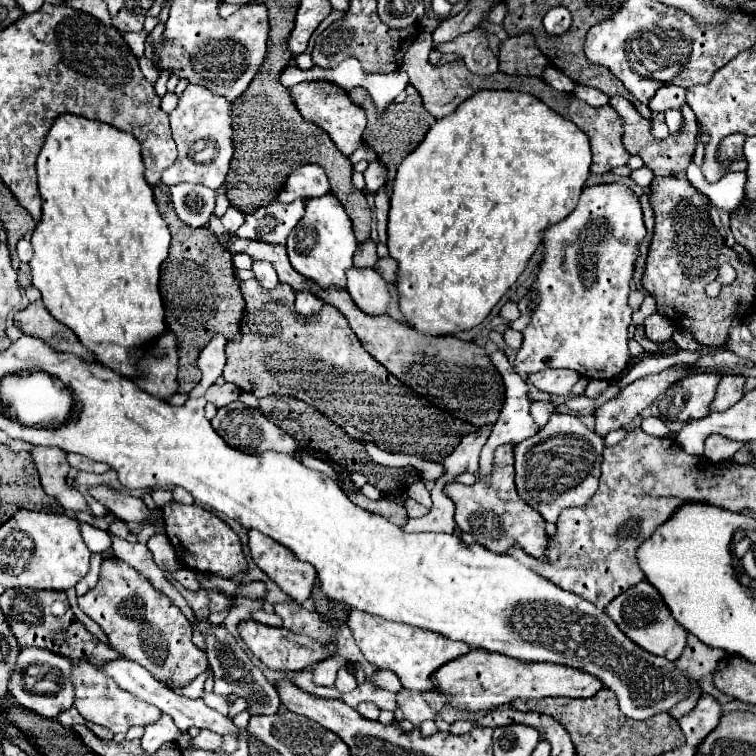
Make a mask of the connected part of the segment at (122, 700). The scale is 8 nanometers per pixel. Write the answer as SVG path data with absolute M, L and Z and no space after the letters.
M88 663L74 665L72 677L74 677L72 681L76 685L76 701L74 701L74 707L80 711L80 715L86 721L104 725L112 733L126 733L134 725L146 727L150 723L156 723L160 719L160 715L162 715L162 711L158 707L154 707L154 705L150 705L150 703L146 703L142 699L136 699L134 695L122 691L108 675L104 675L102 671L94 669Z

